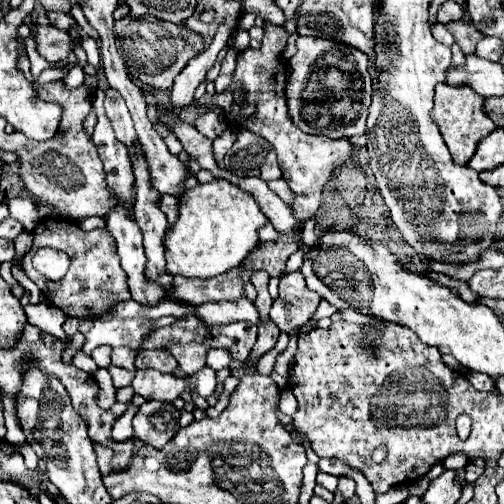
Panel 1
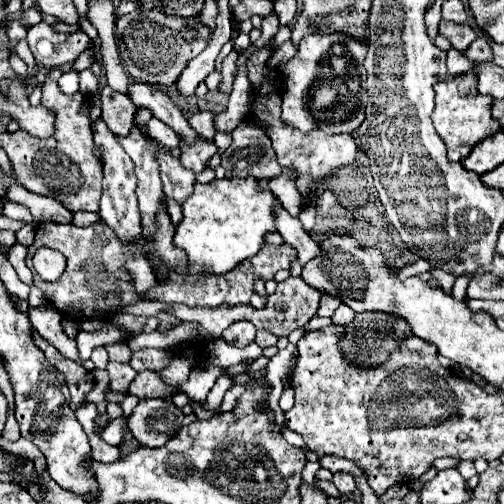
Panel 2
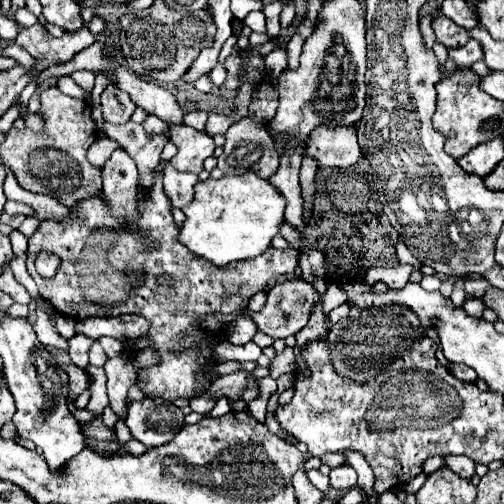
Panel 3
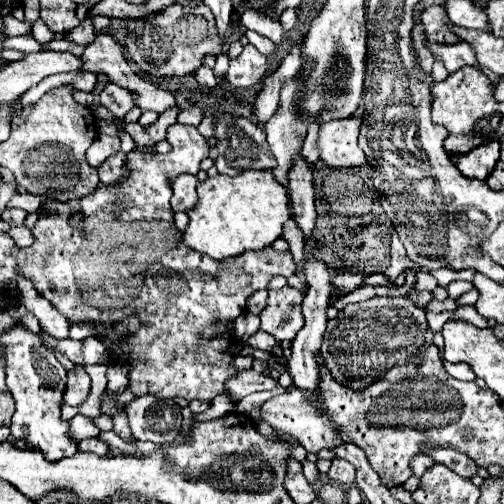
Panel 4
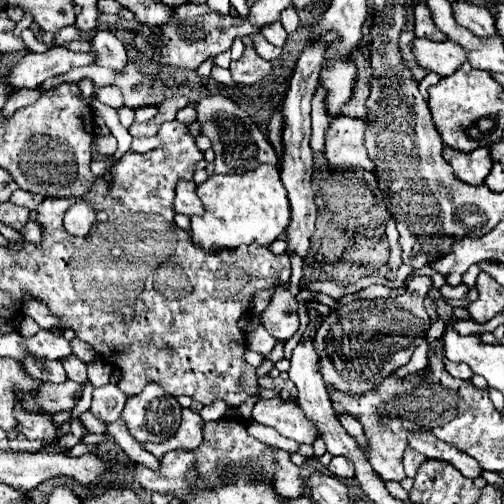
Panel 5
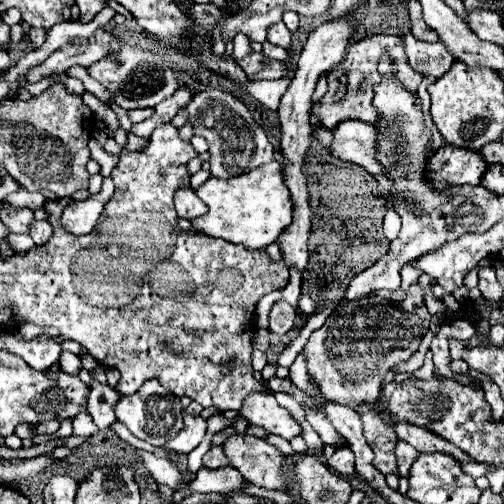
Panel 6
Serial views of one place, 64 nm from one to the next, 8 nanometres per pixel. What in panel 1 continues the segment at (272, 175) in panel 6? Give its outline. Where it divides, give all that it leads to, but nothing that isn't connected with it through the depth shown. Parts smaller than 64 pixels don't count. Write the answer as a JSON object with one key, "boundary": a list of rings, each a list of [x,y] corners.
{"boundary":[[[226,180],[200,184],[178,198],[178,220],[164,236],[166,274],[208,280],[236,268],[258,244],[258,228],[266,224],[258,202]]]}

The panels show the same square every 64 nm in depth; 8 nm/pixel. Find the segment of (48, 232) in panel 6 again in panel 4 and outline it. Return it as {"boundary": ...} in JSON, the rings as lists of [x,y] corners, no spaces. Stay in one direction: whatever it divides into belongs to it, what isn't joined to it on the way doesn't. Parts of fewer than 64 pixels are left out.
{"boundary":[[[20,226],[20,228],[10,228],[10,230],[8,230],[8,234],[12,236],[12,240],[16,242],[16,246],[18,246],[18,248],[30,246],[30,244],[34,242],[32,232],[30,232],[28,228],[24,228],[24,226]]]}

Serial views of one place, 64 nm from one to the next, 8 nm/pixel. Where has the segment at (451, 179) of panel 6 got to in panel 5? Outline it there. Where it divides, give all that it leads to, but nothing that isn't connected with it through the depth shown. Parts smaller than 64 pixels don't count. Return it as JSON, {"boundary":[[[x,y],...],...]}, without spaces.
{"boundary":[[[446,146],[444,158],[448,160],[448,164],[452,164],[456,176],[460,176],[460,180],[464,180],[468,184],[482,184],[484,178],[488,176],[488,172],[494,166],[490,146],[476,148],[468,154],[466,152],[456,152],[456,150]]]}

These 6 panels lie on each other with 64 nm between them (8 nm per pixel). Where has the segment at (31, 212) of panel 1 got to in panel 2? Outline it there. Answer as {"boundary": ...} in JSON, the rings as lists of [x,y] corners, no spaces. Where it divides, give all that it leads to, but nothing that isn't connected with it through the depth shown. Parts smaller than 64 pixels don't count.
{"boundary":[[[6,200],[6,204],[4,204],[4,214],[6,214],[8,218],[22,220],[22,222],[26,222],[26,224],[32,224],[32,222],[34,222],[30,210],[28,210],[24,204],[18,204],[18,202],[12,202],[12,200]]]}

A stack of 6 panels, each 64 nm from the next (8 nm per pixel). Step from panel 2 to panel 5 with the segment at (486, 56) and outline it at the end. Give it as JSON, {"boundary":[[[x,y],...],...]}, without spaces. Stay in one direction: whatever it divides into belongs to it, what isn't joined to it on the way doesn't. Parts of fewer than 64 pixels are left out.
{"boundary":[[[416,38],[414,52],[416,60],[424,68],[438,72],[442,76],[450,76],[468,60],[466,50],[454,42],[430,42],[424,38]]]}

